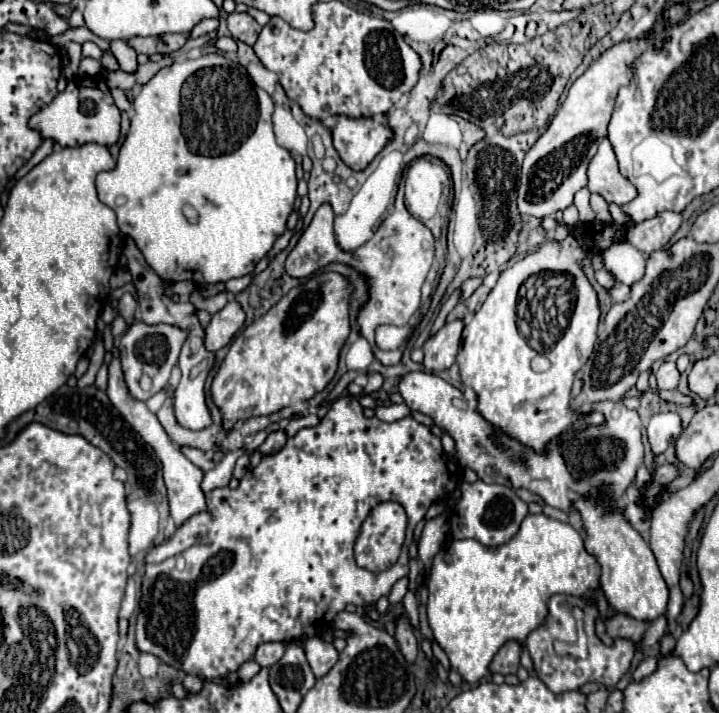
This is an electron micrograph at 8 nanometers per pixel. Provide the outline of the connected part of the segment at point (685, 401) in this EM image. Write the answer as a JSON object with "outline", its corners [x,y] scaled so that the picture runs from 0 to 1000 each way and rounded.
{"outline":[[[942,546],[936,548],[917,547],[917,557],[926,564],[960,569],[964,567],[964,560],[960,555],[950,554]]]}

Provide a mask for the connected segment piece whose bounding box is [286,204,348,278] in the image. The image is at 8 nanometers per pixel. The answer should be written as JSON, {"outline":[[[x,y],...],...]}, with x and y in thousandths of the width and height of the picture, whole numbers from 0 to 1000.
{"outline":[[[448,286],[439,295],[431,317],[420,325],[414,342],[398,362],[398,381],[403,387],[426,390],[442,376],[456,373],[459,367],[478,370],[478,362],[473,362],[473,356],[484,356],[484,353],[478,353],[467,342],[462,309],[465,309],[462,289]]]}

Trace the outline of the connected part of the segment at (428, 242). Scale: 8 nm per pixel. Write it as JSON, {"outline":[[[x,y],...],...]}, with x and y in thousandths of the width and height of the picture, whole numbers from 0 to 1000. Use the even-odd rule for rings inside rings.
{"outline":[[[559,275],[551,278],[548,295],[526,317],[520,331],[495,353],[490,353],[490,373],[512,384],[515,390],[515,421],[498,440],[501,468],[515,480],[520,499],[537,513],[554,511],[559,494],[534,494],[523,488],[520,463],[531,454],[548,454],[548,457],[567,454],[573,440],[584,432],[584,404],[601,373],[601,362],[604,362],[604,331],[587,311],[570,303]]]}

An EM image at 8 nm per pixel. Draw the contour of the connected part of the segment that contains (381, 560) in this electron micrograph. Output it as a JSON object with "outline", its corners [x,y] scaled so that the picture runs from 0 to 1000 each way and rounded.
{"outline":[[[531,704],[529,710],[523,710],[506,729],[503,746],[492,766],[498,794],[503,794],[515,802],[529,802],[529,799],[537,799],[540,794],[545,794],[551,788],[551,783],[556,780],[562,746],[565,746],[565,721],[554,704]]]}

